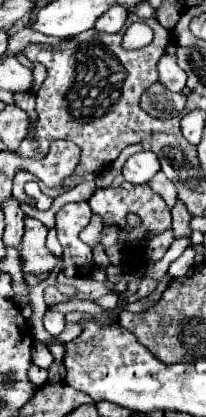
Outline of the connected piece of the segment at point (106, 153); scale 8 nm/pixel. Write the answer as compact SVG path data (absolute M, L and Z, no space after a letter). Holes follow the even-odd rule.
M147 19L155 37L147 49L127 51L121 47L123 33L107 35L95 29L85 31L73 39L67 39L59 47L27 45L25 57L33 63L43 63L47 67L47 79L37 91L37 115L35 139L25 139L17 153L23 157L35 157L49 149L49 141L69 139L79 145L80 163L68 181L57 187L47 187L39 183L45 195L55 199L74 187L91 181L101 175L117 155L133 143L139 143L151 133L179 133L179 121L153 119L139 107L139 97L143 91L157 81L157 59L165 53L165 43L169 43L169 31L161 27L157 19ZM39 143L39 149L33 145Z

